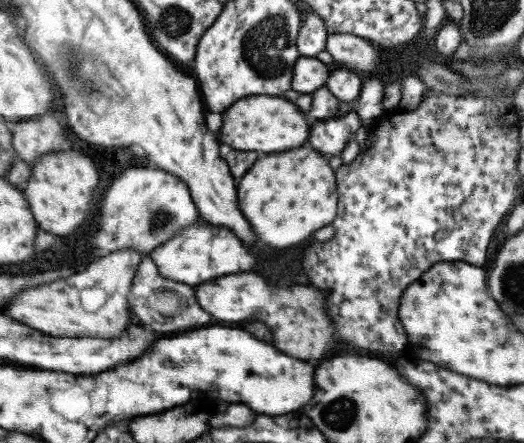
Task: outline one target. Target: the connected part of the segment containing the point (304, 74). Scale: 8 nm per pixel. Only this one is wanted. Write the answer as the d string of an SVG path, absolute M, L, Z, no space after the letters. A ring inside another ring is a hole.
M301 56L294 73L293 90L299 94L313 94L326 85L332 71L319 58Z

